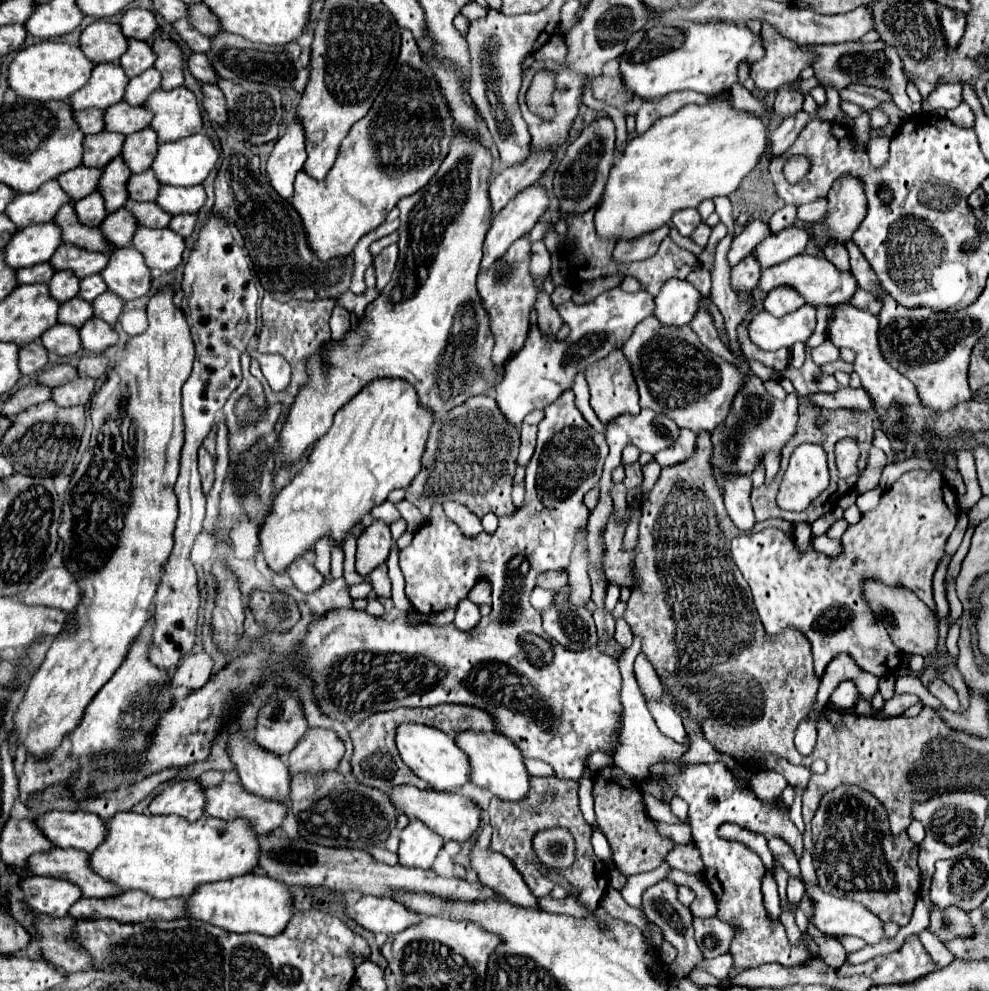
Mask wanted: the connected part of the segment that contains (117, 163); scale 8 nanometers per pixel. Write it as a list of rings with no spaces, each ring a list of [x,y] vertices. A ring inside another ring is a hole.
[[[117,156],[115,160],[111,160],[101,170],[101,178],[99,178],[97,190],[101,192],[101,196],[105,200],[107,212],[115,212],[115,210],[119,210],[125,204],[125,200],[127,200],[125,182],[127,182],[129,176],[131,176],[131,172],[125,166],[125,162],[123,162],[121,156]]]

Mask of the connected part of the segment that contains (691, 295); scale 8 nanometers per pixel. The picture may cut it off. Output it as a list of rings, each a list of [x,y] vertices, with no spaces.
[[[667,280],[655,296],[655,318],[665,326],[683,326],[693,320],[701,304],[701,292],[687,280]]]

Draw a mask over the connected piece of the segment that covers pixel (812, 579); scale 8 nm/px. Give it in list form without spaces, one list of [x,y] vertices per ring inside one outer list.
[[[911,470],[911,472],[905,472],[905,474],[881,496],[879,506],[877,506],[875,510],[869,510],[867,514],[863,514],[857,524],[847,526],[847,530],[845,530],[845,534],[843,534],[843,540],[841,540],[841,542],[843,542],[843,552],[841,552],[837,558],[829,558],[829,556],[817,552],[817,550],[813,548],[813,542],[807,544],[807,550],[799,550],[797,542],[795,542],[789,534],[785,534],[783,530],[779,530],[779,528],[765,528],[765,530],[761,530],[761,532],[751,532],[751,534],[741,534],[741,536],[737,536],[737,538],[731,542],[731,556],[733,556],[737,568],[741,570],[743,578],[747,580],[747,584],[749,584],[749,588],[751,588],[753,602],[755,602],[755,606],[757,606],[757,612],[759,612],[759,616],[761,616],[761,622],[763,622],[763,626],[765,626],[765,632],[767,632],[767,634],[779,634],[779,632],[783,632],[785,628],[797,628],[797,630],[801,630],[803,636],[805,636],[805,638],[809,640],[809,644],[811,644],[811,652],[813,652],[813,660],[815,660],[815,674],[817,674],[819,678],[823,676],[823,674],[819,674],[819,666],[827,666],[829,660],[833,660],[833,658],[835,658],[837,654],[841,654],[841,652],[853,656],[853,660],[857,663],[857,666],[861,666],[861,670],[865,670],[865,672],[875,672],[877,678],[883,678],[885,674],[891,674],[899,667],[903,654],[901,654],[901,650],[893,644],[893,640],[891,640],[889,632],[883,628],[883,624],[873,616],[873,612],[869,612],[869,604],[865,604],[865,590],[863,590],[863,584],[871,578],[871,580],[881,580],[883,584],[889,584],[889,586],[903,586],[903,588],[909,588],[911,592],[915,592],[915,596],[917,596],[919,600],[923,600],[929,608],[935,608],[933,592],[931,592],[931,580],[933,580],[935,568],[937,568],[939,560],[943,558],[943,546],[945,546],[945,542],[947,542],[951,530],[955,528],[957,514],[959,514],[959,504],[957,504],[955,492],[951,490],[951,486],[949,486],[949,490],[947,490],[947,482],[941,478],[941,474],[937,474],[935,470]]]

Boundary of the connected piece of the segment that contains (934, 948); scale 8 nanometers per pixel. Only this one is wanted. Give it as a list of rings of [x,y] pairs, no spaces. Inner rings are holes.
[[[929,929],[923,930],[920,934],[920,941],[924,948],[933,958],[933,962],[939,966],[939,968],[945,968],[945,964],[951,964],[953,962],[953,954],[941,944],[941,940],[937,940],[937,936],[933,936],[933,932]]]

